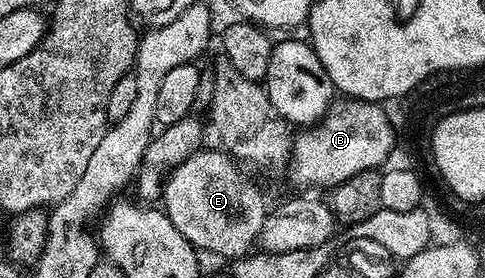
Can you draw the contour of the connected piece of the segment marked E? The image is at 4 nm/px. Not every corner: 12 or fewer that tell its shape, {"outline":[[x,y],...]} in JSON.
{"outline":[[225,150],[166,175],[164,213],[199,251],[255,249],[266,198]]}

